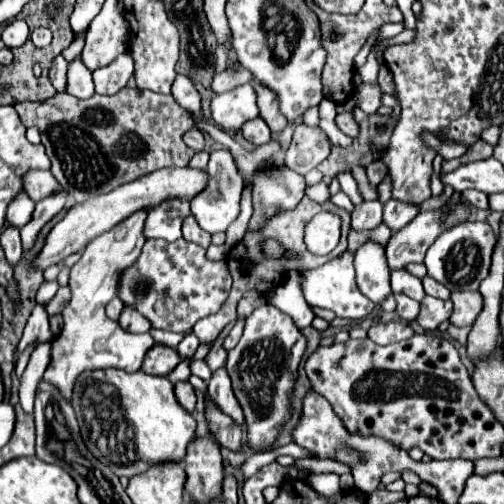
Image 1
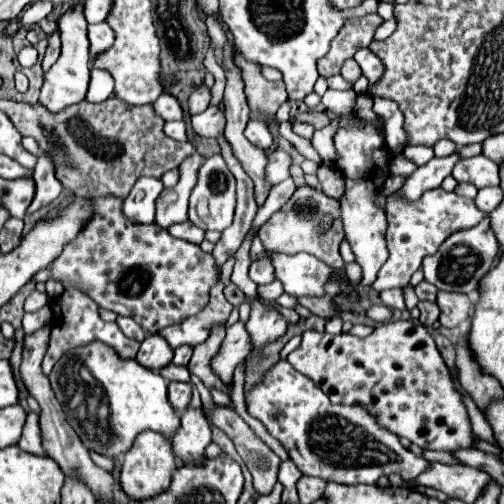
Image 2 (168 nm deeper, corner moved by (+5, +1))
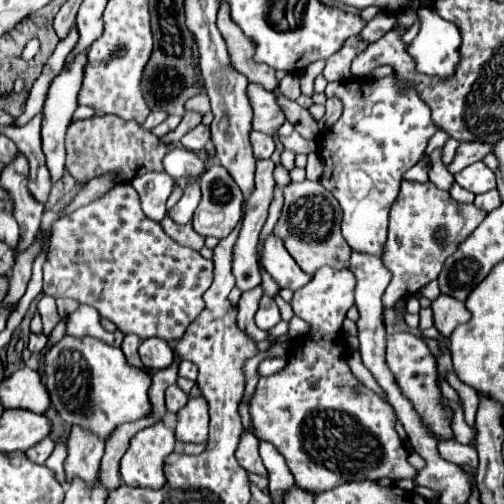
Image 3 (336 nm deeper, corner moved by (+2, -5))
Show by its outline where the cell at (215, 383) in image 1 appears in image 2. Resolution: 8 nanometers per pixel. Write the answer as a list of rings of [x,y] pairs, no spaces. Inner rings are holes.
[[[235,322],[233,326],[227,326],[227,336],[223,340],[223,346],[219,354],[213,358],[213,372],[225,382],[231,384],[233,380],[233,368],[243,362],[251,352],[251,336],[245,328],[245,322]]]

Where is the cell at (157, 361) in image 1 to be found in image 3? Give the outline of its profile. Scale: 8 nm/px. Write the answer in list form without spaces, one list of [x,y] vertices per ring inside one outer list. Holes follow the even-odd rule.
[[[150,338],[140,344],[140,360],[144,368],[156,372],[156,370],[168,368],[174,362],[174,352],[166,340]]]

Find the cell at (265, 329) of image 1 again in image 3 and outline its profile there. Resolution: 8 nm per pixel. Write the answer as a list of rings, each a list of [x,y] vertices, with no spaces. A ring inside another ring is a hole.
[[[264,296],[264,298],[260,300],[258,312],[256,312],[256,326],[268,332],[268,330],[274,328],[278,322],[280,322],[280,310],[278,310],[276,302],[274,302],[272,298]]]

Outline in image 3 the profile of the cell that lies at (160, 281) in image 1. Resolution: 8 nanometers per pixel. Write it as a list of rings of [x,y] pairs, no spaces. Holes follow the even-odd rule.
[[[118,184],[116,188],[108,190],[102,198],[90,202],[88,206],[82,206],[78,210],[74,210],[70,216],[66,218],[60,218],[54,228],[52,228],[52,242],[50,242],[50,250],[48,250],[48,258],[44,262],[44,294],[48,296],[54,296],[54,298],[72,298],[72,300],[78,300],[80,304],[88,304],[88,306],[94,306],[102,318],[108,318],[112,320],[120,332],[124,334],[138,334],[142,340],[146,338],[152,338],[152,336],[158,336],[158,338],[164,338],[166,342],[172,342],[172,340],[178,340],[186,328],[190,326],[190,322],[194,322],[194,318],[198,318],[198,314],[204,310],[204,300],[202,300],[202,294],[210,288],[210,282],[212,282],[212,260],[206,260],[200,256],[200,252],[196,250],[190,250],[186,246],[180,246],[176,244],[170,236],[164,234],[162,226],[158,222],[150,222],[144,214],[142,214],[142,208],[140,208],[140,202],[138,202],[138,194],[132,186],[128,184]]]

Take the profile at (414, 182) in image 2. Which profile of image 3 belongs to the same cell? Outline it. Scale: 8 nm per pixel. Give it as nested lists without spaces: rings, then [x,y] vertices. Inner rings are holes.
[[[462,142],[456,150],[452,164],[448,164],[446,168],[448,168],[450,174],[458,174],[462,168],[482,160],[490,152],[492,152],[492,146],[486,146],[486,144],[480,144],[480,142]]]

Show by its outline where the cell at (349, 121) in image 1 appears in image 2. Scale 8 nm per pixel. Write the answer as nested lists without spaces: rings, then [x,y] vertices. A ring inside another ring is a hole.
[[[301,112],[301,114],[293,116],[289,122],[307,122],[313,128],[323,128],[329,124],[329,118],[323,112]]]

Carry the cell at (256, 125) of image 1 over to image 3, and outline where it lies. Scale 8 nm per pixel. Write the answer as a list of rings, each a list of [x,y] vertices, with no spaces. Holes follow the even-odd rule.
[[[252,130],[250,132],[250,142],[252,142],[252,148],[254,148],[254,158],[260,160],[260,158],[270,158],[276,144],[274,144],[274,138],[264,134],[264,132],[256,132]]]

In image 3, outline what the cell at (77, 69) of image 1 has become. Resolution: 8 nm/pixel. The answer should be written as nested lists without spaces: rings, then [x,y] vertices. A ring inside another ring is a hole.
[[[86,50],[74,54],[72,62],[66,66],[66,70],[62,70],[54,82],[50,84],[46,102],[44,102],[44,110],[42,110],[42,150],[46,154],[46,166],[50,170],[50,182],[56,184],[64,172],[66,172],[66,150],[64,150],[64,134],[66,128],[72,122],[72,116],[78,108],[78,92],[82,88],[82,76],[84,76],[84,68],[86,68]]]

